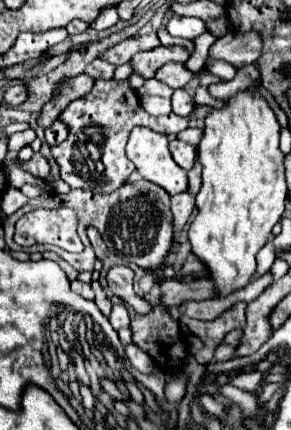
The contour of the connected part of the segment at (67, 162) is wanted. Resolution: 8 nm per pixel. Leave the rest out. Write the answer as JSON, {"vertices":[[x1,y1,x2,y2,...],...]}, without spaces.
{"vertices":[[96,79,92,91,82,99,72,101,62,113,60,121,68,127,68,137,60,145,50,147,54,161,60,167,60,177,70,189,94,189,94,193,112,193,120,189,134,171,134,163,126,157,126,141,134,127,148,127,162,135,178,135,188,127,190,117,182,119,174,113,166,117,152,117,144,113,136,91,128,79]]}

